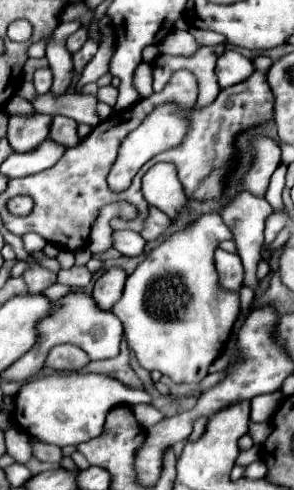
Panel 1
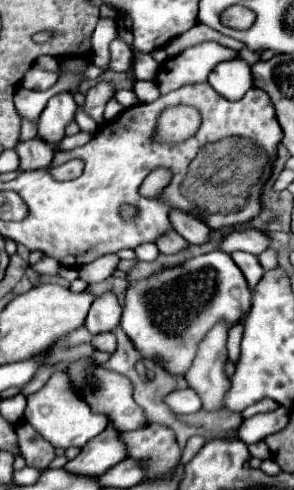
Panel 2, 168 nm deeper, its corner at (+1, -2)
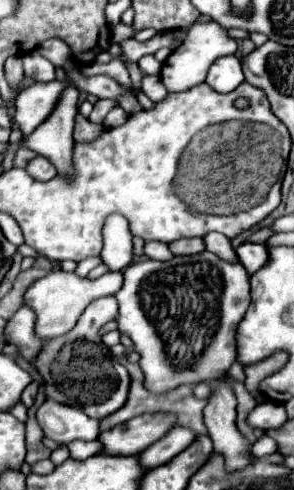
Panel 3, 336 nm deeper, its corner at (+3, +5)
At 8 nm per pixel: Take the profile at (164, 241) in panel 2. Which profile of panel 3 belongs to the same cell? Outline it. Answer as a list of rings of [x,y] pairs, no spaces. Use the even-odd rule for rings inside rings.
[[[181,238],[181,240],[175,240],[169,244],[169,250],[177,256],[191,256],[191,254],[199,254],[205,250],[205,244],[201,238]]]

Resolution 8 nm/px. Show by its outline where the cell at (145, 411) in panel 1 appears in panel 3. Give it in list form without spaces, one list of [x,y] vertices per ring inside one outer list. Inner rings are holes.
[[[113,296],[97,298],[81,314],[79,322],[75,324],[71,332],[59,338],[51,338],[43,344],[33,366],[43,378],[45,398],[51,398],[67,406],[77,406],[95,420],[101,420],[113,414],[125,404],[127,392],[129,392],[129,374],[121,364],[117,364],[117,358],[101,342],[101,336],[99,336],[99,330],[109,320],[115,320],[115,318],[117,318],[117,300]],[[57,342],[65,342],[61,350],[57,350]]]

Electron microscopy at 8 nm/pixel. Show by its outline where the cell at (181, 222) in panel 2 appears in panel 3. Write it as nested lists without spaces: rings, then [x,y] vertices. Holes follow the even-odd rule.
[[[209,232],[205,238],[205,244],[207,244],[207,250],[217,254],[219,258],[227,260],[227,262],[239,262],[237,256],[235,256],[235,248],[231,246],[231,240],[219,232]]]

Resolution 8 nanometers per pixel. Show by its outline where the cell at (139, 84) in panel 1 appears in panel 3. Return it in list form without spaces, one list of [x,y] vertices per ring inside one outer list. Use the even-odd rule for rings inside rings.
[[[153,56],[141,58],[141,60],[139,60],[139,66],[141,66],[141,70],[143,70],[145,74],[149,74],[149,76],[159,76],[159,72],[161,72],[161,62],[157,62]]]

